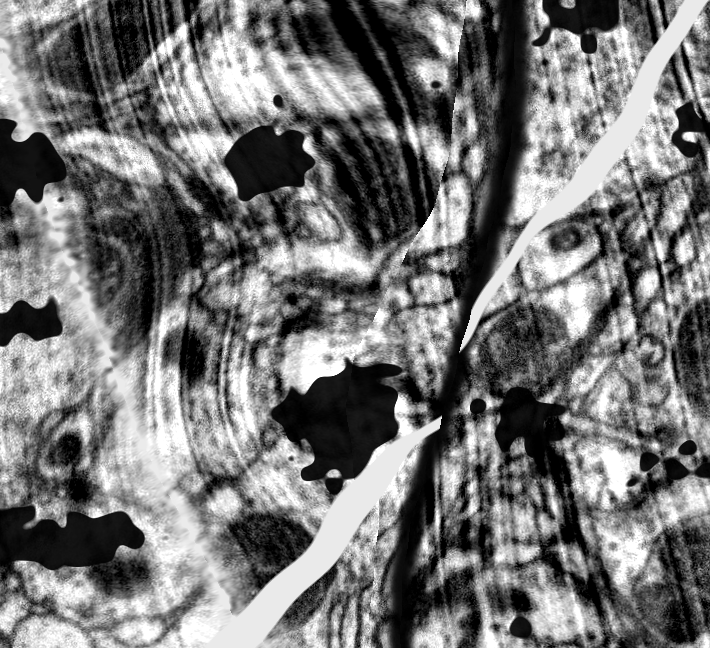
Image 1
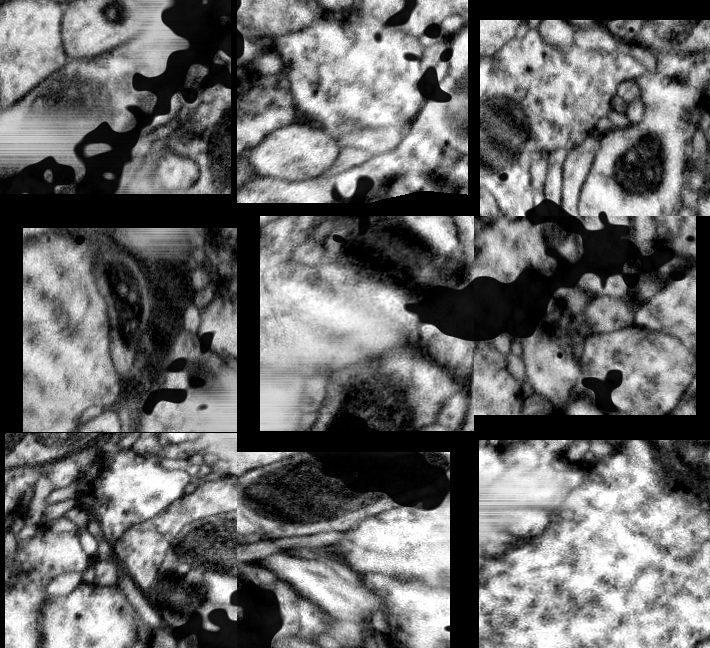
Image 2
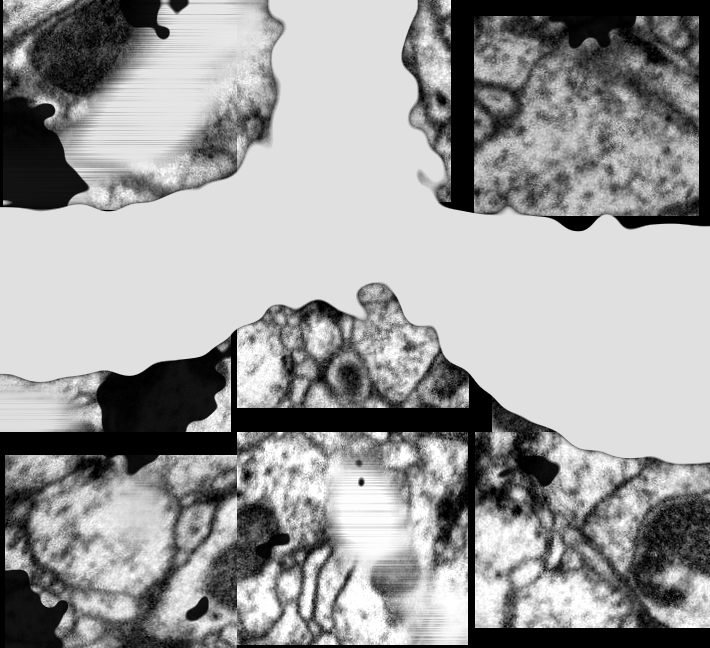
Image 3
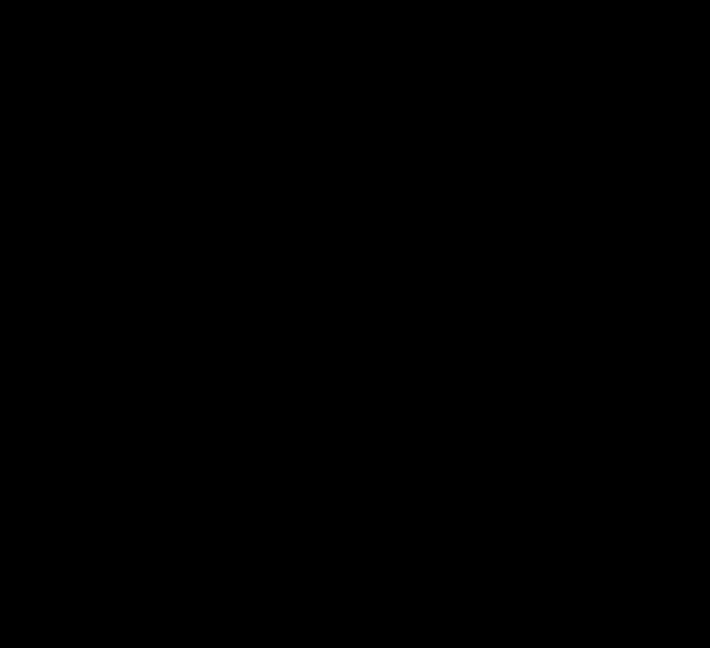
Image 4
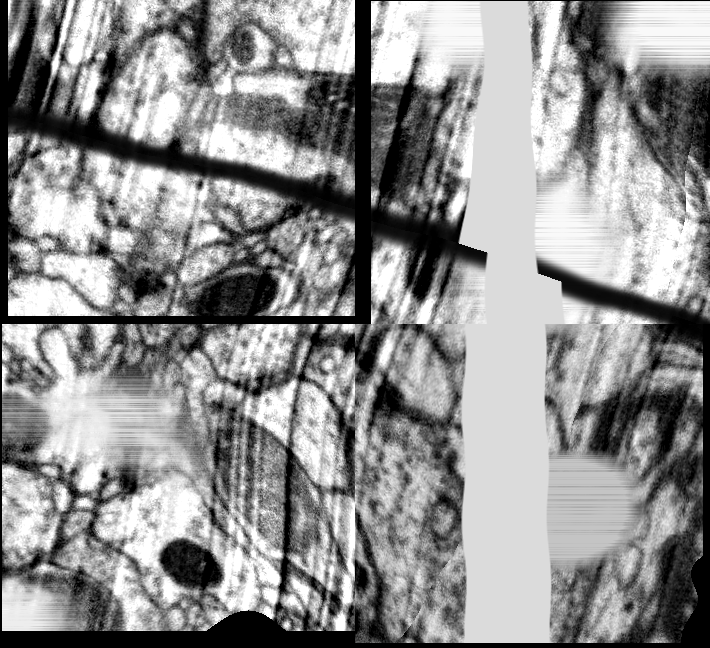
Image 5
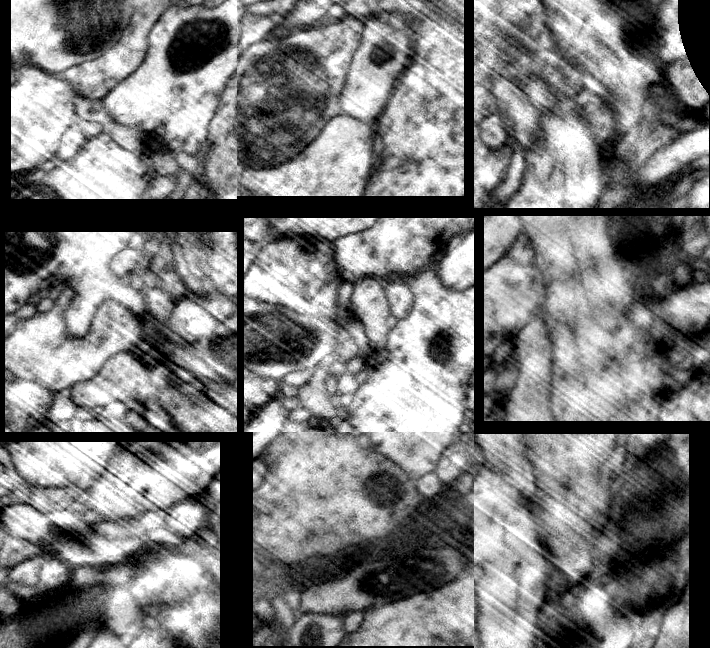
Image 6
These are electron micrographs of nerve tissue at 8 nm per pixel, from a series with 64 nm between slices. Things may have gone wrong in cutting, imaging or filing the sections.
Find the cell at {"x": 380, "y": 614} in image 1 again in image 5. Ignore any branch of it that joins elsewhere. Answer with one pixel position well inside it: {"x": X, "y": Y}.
{"x": 97, "y": 278}

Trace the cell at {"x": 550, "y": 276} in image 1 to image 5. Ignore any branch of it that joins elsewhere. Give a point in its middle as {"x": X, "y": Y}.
{"x": 351, "y": 534}

